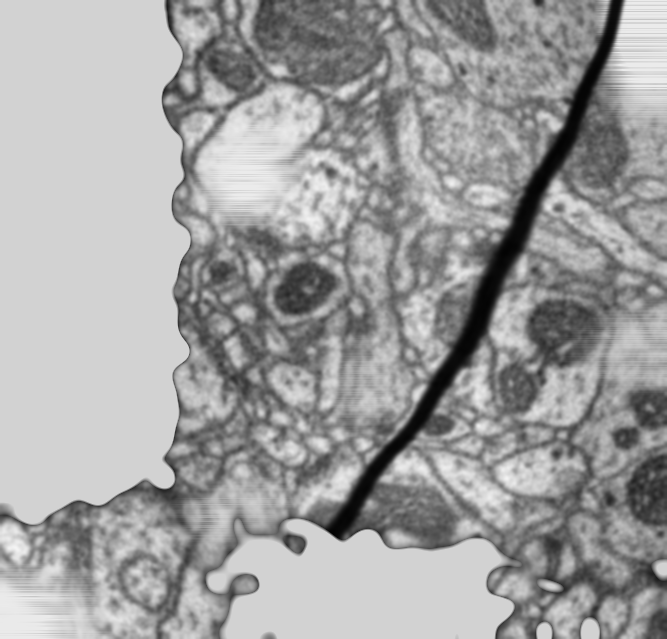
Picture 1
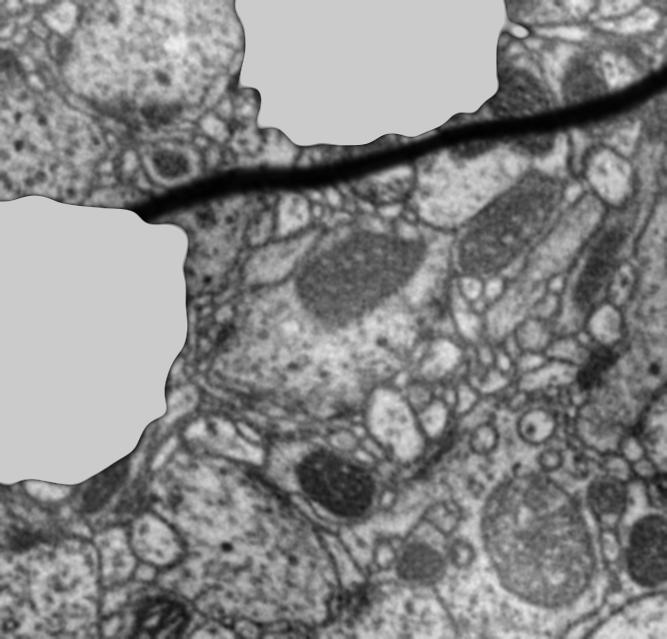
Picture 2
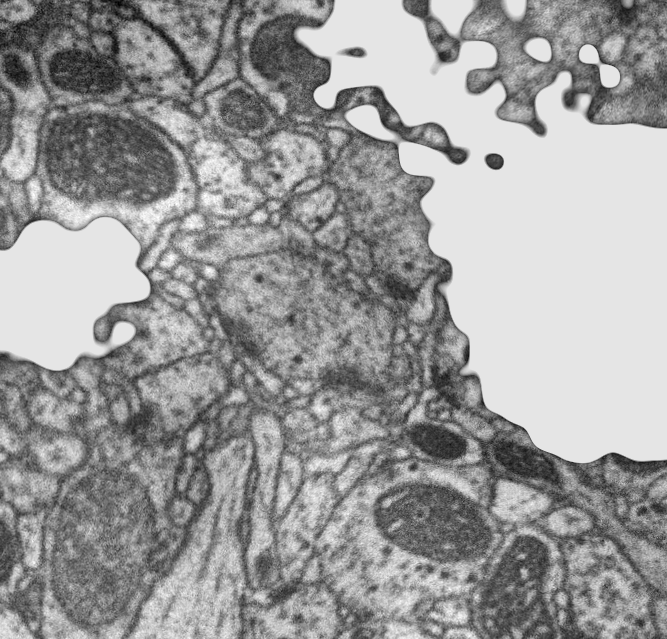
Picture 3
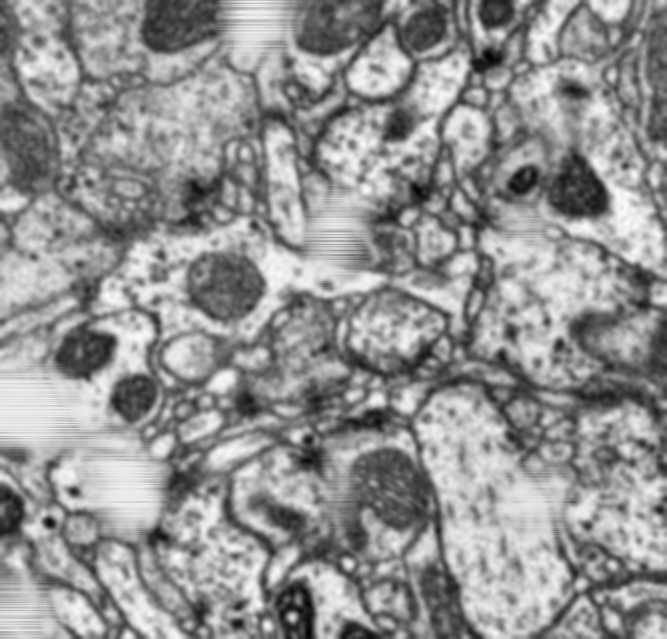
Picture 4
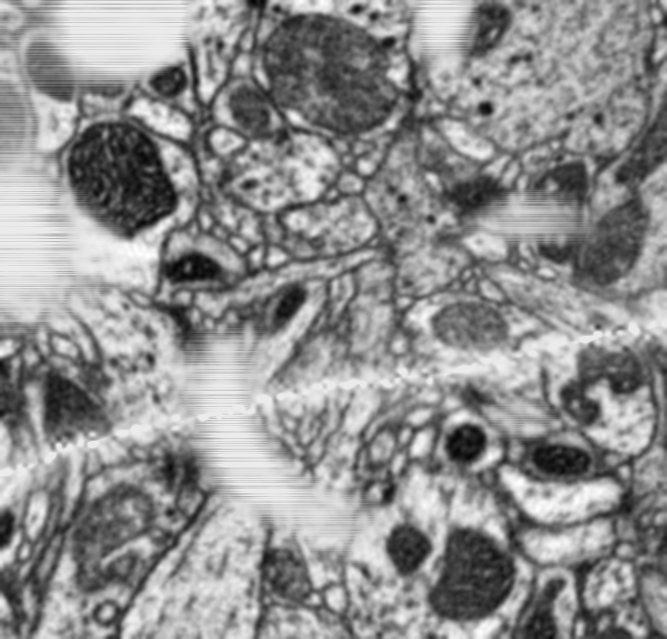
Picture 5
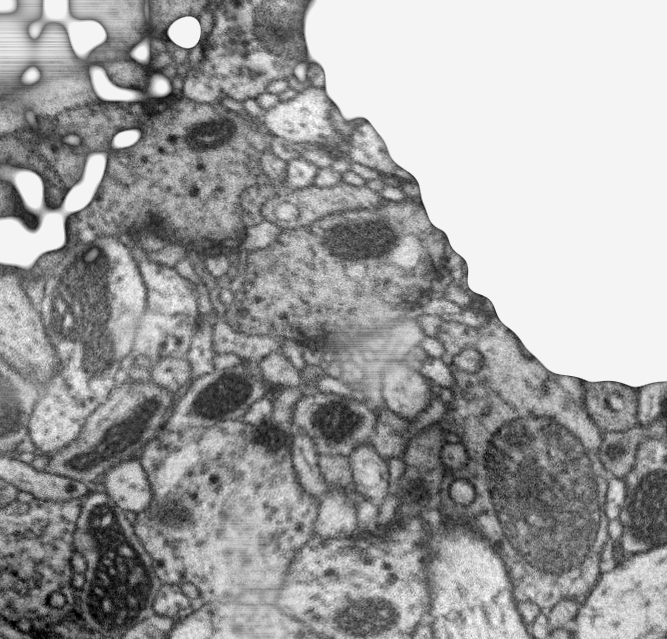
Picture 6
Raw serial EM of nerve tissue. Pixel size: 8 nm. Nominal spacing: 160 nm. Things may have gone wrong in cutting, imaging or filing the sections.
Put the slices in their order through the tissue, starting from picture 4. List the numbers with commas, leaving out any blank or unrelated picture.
4, 1, 5, 3, 6, 2

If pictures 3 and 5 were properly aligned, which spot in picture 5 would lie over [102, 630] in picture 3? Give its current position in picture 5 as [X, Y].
[99, 616]

